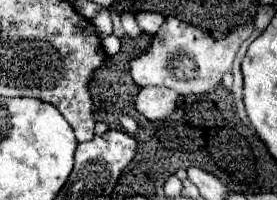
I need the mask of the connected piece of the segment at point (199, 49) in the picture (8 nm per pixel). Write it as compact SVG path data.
M170 16L168 22L164 22L154 34L150 48L138 58L130 60L130 76L139 87L166 86L182 96L206 94L208 90L214 90L220 84L224 72L232 70L232 62L240 44L250 37L253 30L253 24L246 23L234 31L233 37L214 40L198 26L190 26L188 22Z

